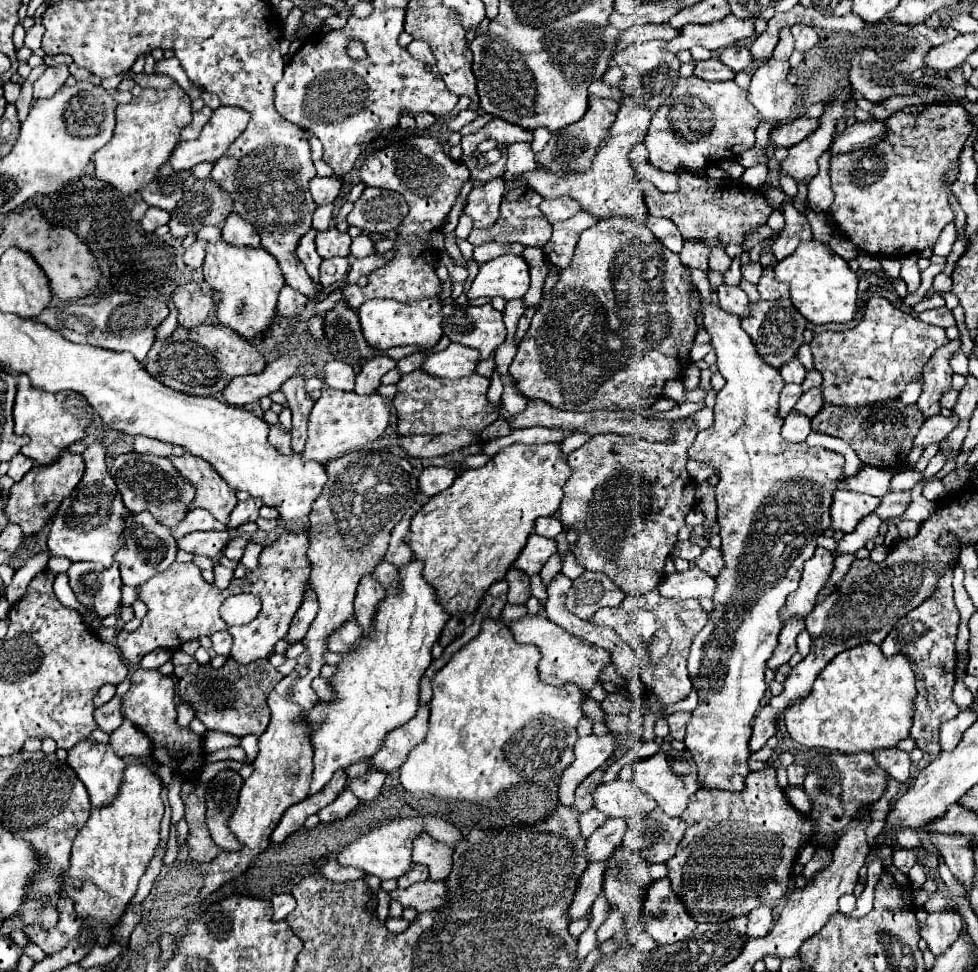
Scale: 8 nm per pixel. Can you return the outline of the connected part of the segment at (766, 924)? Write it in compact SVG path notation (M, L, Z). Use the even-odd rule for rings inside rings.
M758 907L758 909L752 909L748 913L748 937L762 937L762 935L768 935L770 933L770 927L774 923L774 915L772 915L772 909L770 907Z

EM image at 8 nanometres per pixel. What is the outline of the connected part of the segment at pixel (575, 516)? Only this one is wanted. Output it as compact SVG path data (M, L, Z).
M689 416L675 420L673 427L674 443L648 443L630 435L606 433L592 436L586 445L568 455L572 475L564 485L558 519L578 533L572 553L586 571L606 573L626 595L642 595L658 587L664 575L664 563L678 541L678 531L684 527L688 511L696 505L696 483L690 479L686 464L688 447L698 431Z

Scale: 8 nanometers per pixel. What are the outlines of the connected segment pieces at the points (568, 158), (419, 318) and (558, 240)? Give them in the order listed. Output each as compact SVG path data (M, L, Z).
M590 95L586 115L578 123L574 123L574 125L570 125L570 127L566 127L566 129L552 135L552 139L548 141L544 151L540 151L536 155L538 165L542 165L542 167L546 167L546 169L550 169L554 173L584 171L586 167L590 167L590 159L594 157L600 141L606 139L608 127L616 119L618 107L620 107L620 103L614 101L614 99L602 99L602 97L596 97L596 95Z
M442 288L440 295L414 301L414 303L398 303L394 299L370 299L358 307L358 317L362 325L364 339L378 351L386 351L398 345L420 345L434 347L442 337L442 311L440 299L447 298L452 288Z
M578 211L574 217L566 219L566 221L556 221L554 223L554 231L552 231L552 239L550 243L544 247L544 253L548 257L550 263L558 263L558 267L568 267L568 263L572 261L574 255L574 247L578 243L578 237L584 229L592 227L598 219L586 211Z

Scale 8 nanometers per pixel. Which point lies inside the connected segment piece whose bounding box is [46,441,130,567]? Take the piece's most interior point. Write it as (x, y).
(88, 525)

